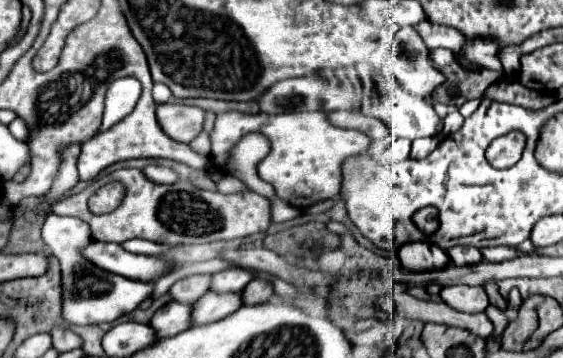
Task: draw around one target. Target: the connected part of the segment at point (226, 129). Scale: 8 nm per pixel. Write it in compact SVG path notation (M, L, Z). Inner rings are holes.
M226 111L216 115L214 129L210 133L212 151L210 161L214 169L228 175L228 161L232 147L248 133L262 133L270 141L270 153L258 163L258 175L262 181L274 185L276 195L292 207L306 209L318 201L332 199L342 187L342 163L346 157L360 155L368 149L370 137L352 129L338 129L328 123L322 111L294 111L282 115L250 115L240 111Z

